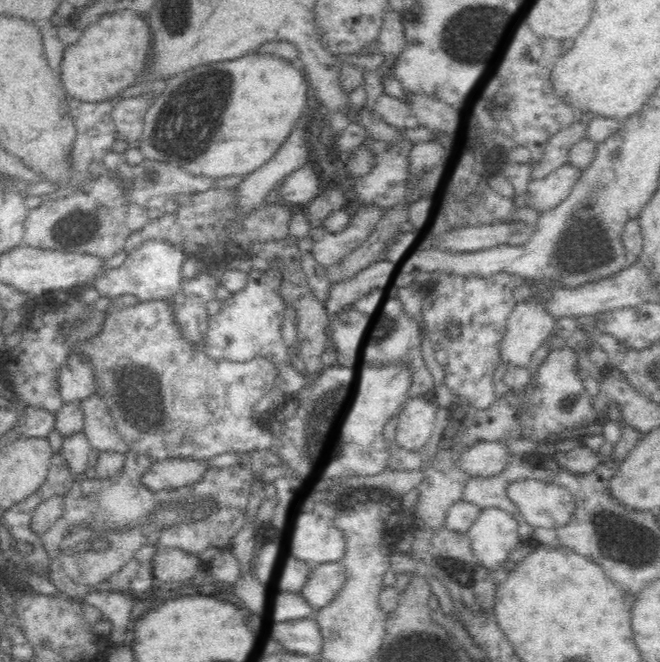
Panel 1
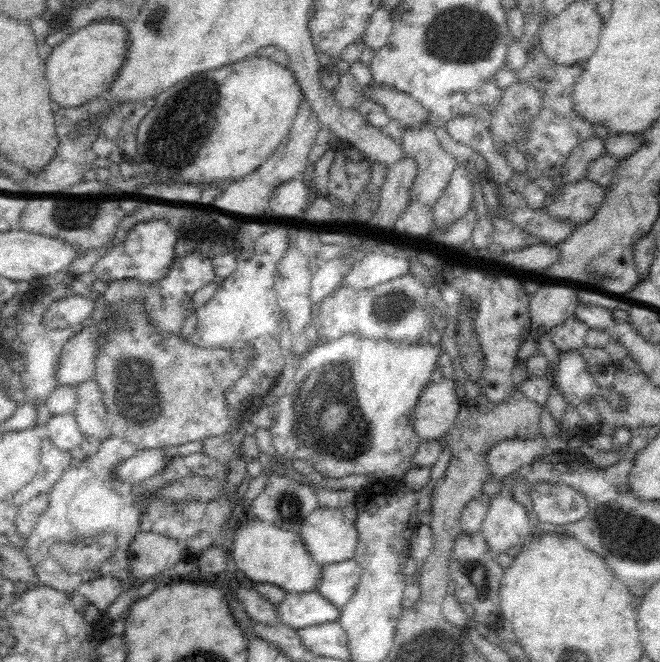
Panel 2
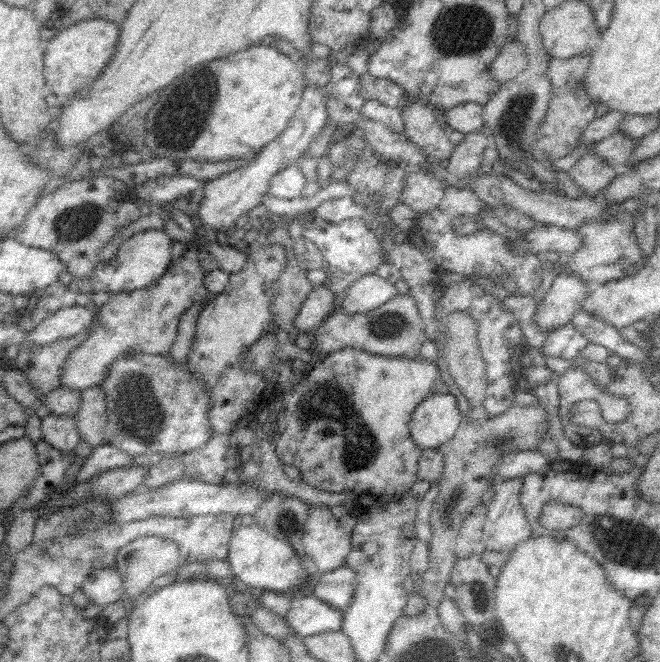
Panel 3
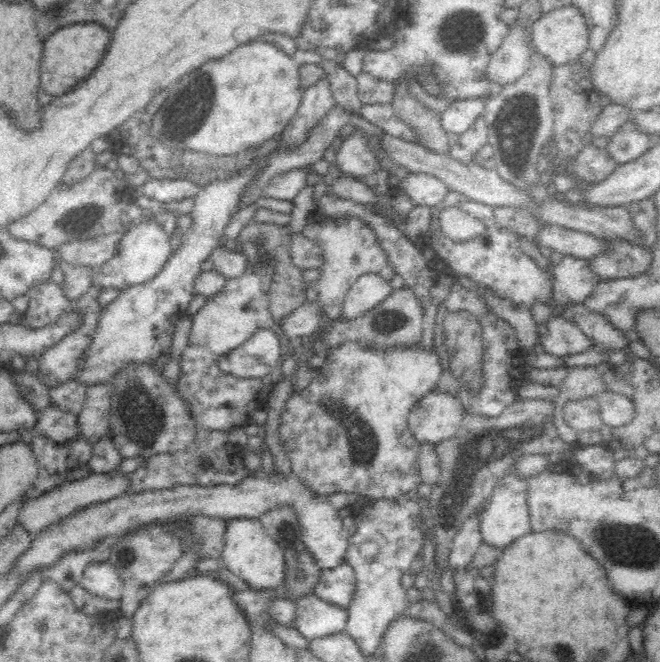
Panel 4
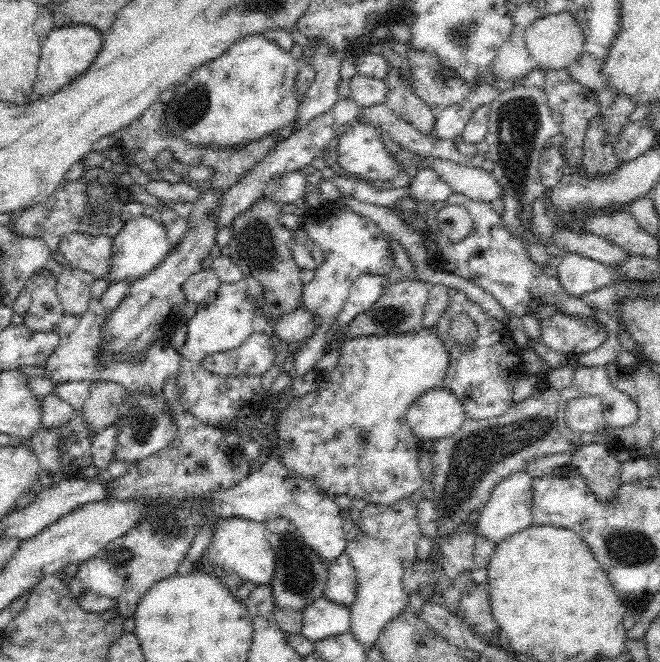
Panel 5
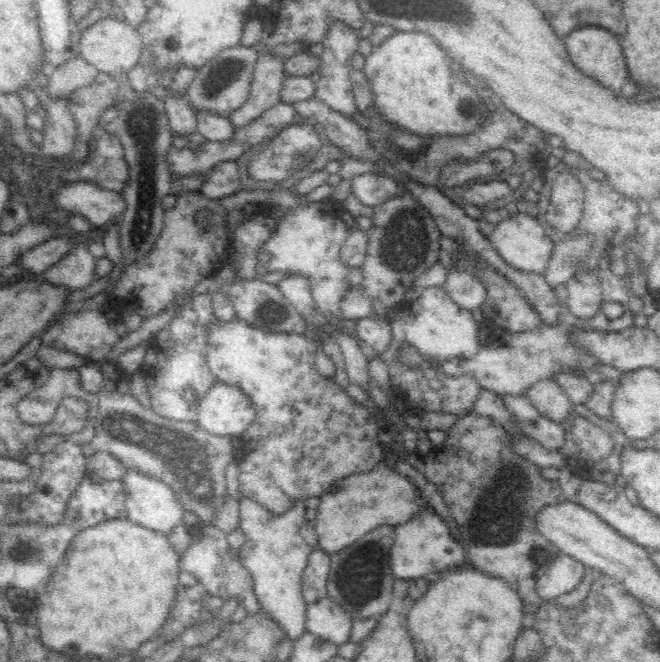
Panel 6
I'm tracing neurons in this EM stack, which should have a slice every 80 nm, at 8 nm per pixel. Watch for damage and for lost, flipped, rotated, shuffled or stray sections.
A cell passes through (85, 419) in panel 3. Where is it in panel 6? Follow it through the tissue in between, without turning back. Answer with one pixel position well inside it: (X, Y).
(549, 400)

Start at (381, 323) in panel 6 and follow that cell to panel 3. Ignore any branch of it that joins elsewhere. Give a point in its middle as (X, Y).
(319, 305)

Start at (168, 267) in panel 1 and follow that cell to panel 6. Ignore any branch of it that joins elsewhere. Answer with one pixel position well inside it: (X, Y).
(520, 240)

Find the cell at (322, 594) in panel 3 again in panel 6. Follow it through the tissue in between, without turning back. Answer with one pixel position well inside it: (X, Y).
(313, 579)

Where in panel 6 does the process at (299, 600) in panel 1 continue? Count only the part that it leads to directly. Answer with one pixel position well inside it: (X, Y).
(324, 619)

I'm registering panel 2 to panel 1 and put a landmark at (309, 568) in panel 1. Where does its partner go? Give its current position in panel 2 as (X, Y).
(329, 569)

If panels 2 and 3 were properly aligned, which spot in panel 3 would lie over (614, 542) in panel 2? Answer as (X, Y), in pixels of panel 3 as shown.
(613, 549)

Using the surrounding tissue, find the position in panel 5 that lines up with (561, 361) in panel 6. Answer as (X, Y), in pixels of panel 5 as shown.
(98, 361)

